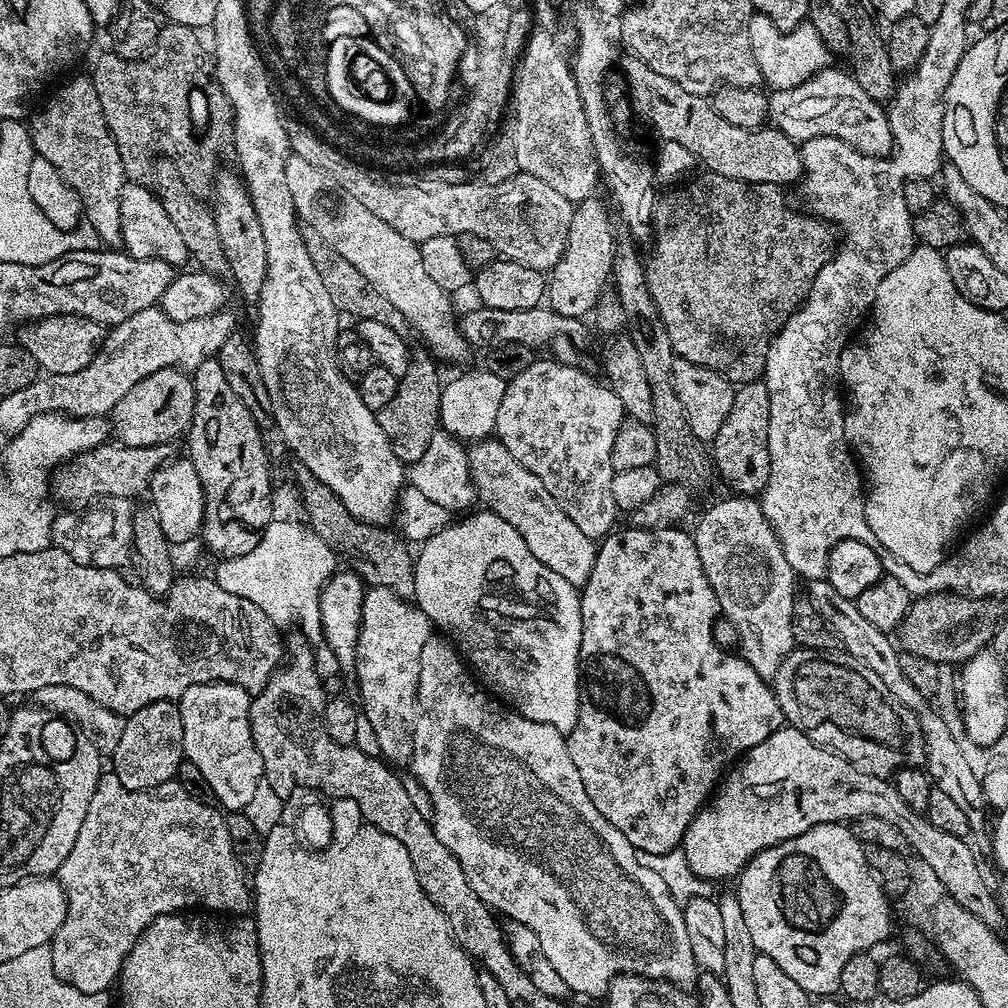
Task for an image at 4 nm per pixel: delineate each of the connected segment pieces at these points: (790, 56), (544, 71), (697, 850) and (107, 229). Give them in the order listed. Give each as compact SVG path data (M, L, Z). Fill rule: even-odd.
M756 14L753 15L752 21L748 24L748 29L750 30L750 46L754 50L754 62L758 62L758 70L763 83L765 85L769 84L769 89L793 88L802 82L806 82L817 72L822 71L823 68L829 67L830 53L822 42L822 38L818 38L818 30L814 30L812 24L805 22L794 30L780 32L778 26L774 26L774 22L770 22L770 18Z
M533 31L524 45L510 97L514 112L516 108L516 126L511 132L519 171L542 178L562 198L579 202L597 191L600 163L592 149L586 110L582 110L569 61L566 56L564 60L556 42L555 35Z
M781 726L779 730L770 734L770 738L758 742L758 746L744 753L737 772L729 771L723 777L715 793L716 801L714 796L711 802L705 803L688 823L688 829L684 831L682 847L688 869L695 876L711 882L724 880L727 876L736 878L762 850L786 842L795 836L801 836L814 826L855 822L867 816L882 818L882 822L898 826L898 830L902 830L906 838L909 849L912 849L917 857L938 874L938 879L947 892L947 899L958 902L958 906L973 912L978 919L986 922L986 926L990 929L994 930L1005 924L1006 918L1000 909L997 893L993 889L992 892L988 889L988 884L980 873L980 864L976 861L976 852L967 844L969 841L965 837L946 834L946 830L938 830L938 826L931 824L923 812L915 812L902 800L891 779L858 770L849 760L844 760L830 748L823 748L808 735L807 731Z
M87 75L80 76L77 80L68 80L36 113L30 116L30 131L32 133L32 145L38 156L46 158L70 186L78 194L78 198L84 207L83 219L98 234L100 244L104 246L116 246L120 239L120 191L126 183L124 176L124 164L126 158L121 155L110 130L106 126L106 118L102 114L102 102L98 102L98 94L94 90L91 79Z

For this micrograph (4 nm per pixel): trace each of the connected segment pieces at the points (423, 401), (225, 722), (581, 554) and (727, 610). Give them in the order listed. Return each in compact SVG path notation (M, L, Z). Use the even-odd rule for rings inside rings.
M413 355L408 362L408 368L398 378L398 390L394 390L394 398L390 398L382 411L376 413L378 422L390 438L390 446L394 454L405 466L411 466L426 454L426 446L430 446L430 438L441 427L440 422L440 391L442 379L436 369L433 357Z
M210 682L190 686L179 698L182 714L182 738L187 763L202 770L210 790L216 795L215 803L228 812L243 812L254 790L264 780L262 758L250 730L252 696L242 686Z
M500 440L475 441L468 449L468 465L479 503L521 534L534 558L571 585L581 588L589 580L596 561L597 543L579 529L562 510L550 490L503 446Z
M736 498L736 501L724 500L721 504L716 504L704 517L700 520L700 525L697 526L696 532L692 534L695 545L698 546L698 554L702 561L703 573L706 574L707 581L710 582L711 589L714 590L716 601L720 606L720 613L723 619L727 619L734 627L736 627L736 634L740 642L740 654L753 670L763 678L771 678L776 675L778 666L784 661L785 656L789 656L793 648L797 647L796 639L794 638L793 630L793 602L796 597L796 590L794 590L794 582L797 581L797 575L790 566L790 562L782 554L780 543L776 541L776 536L772 532L771 526L766 522L764 512L761 510L759 503L752 498Z

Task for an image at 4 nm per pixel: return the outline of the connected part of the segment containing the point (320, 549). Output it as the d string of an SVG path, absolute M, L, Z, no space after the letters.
M273 518L264 528L258 546L250 554L230 556L219 561L214 578L222 590L254 602L266 618L278 626L300 624L299 631L309 641L321 639L319 598L324 584L337 571L336 553L303 523Z

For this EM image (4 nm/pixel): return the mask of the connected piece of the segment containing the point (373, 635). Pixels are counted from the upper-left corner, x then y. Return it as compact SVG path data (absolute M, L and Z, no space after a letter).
M369 587L364 595L361 608L360 641L356 656L354 681L357 686L358 704L362 712L374 726L378 738L380 756L389 765L407 765L412 758L412 739L416 729L416 691L420 681L420 659L422 650L429 647L434 635L434 626L426 614L415 603L400 597L388 588Z

